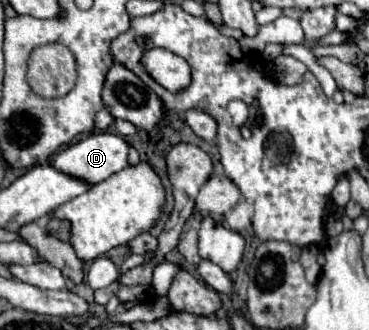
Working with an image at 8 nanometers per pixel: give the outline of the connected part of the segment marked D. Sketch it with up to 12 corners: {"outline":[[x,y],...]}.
{"outline":[[92,133],[52,165],[94,185],[128,165],[128,143]]}

